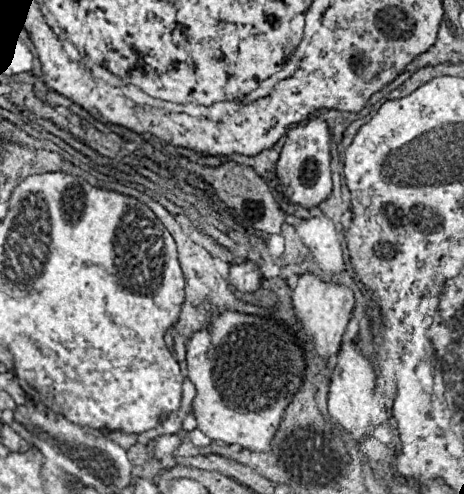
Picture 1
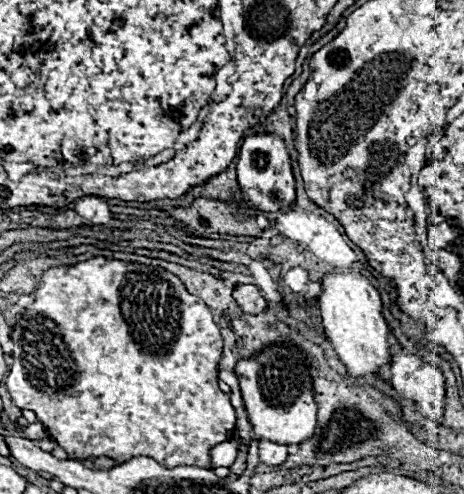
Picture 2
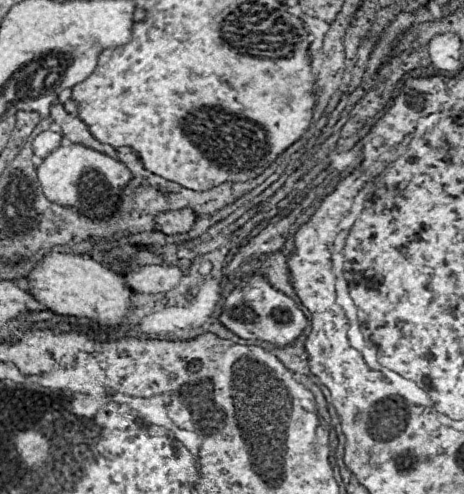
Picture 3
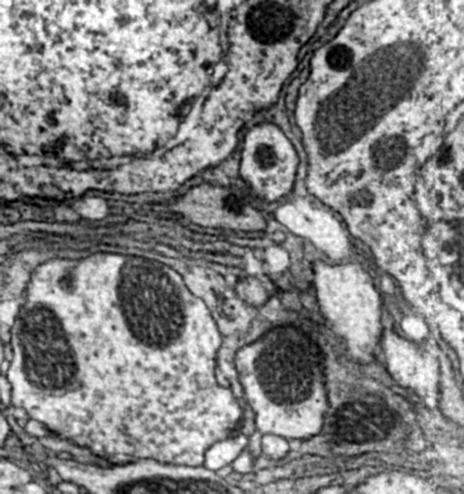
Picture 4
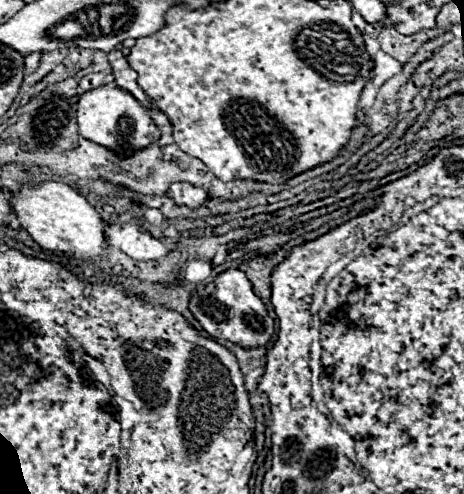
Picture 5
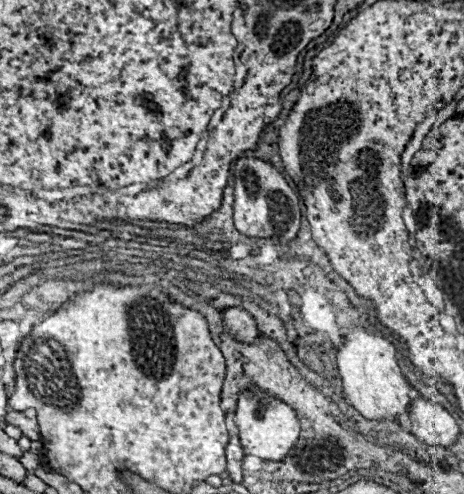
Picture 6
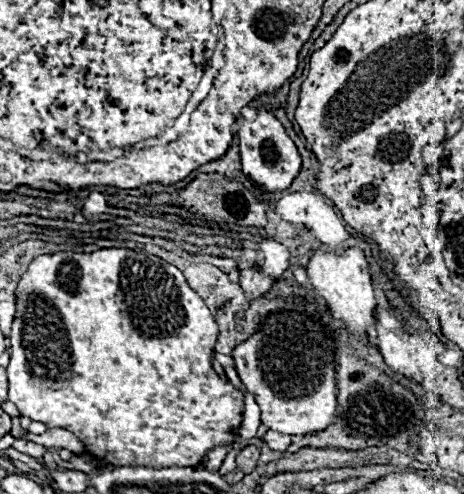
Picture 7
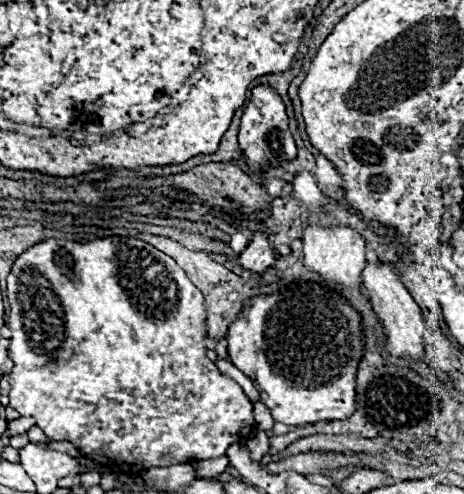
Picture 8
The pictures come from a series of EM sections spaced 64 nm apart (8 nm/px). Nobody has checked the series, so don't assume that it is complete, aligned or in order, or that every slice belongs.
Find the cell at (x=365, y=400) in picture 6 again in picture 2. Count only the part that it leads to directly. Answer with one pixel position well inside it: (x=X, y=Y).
(x=351, y=308)

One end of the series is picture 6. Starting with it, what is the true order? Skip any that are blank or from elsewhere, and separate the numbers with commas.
6, 5, 3, 2, 4, 7, 1, 8

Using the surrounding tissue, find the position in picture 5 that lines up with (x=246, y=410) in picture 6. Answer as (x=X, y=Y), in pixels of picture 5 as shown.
(x=137, y=114)

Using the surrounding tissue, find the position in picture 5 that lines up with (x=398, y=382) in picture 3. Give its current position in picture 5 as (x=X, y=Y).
(x=340, y=432)

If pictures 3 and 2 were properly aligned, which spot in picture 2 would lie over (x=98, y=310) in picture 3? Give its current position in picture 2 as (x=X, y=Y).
(x=365, y=312)

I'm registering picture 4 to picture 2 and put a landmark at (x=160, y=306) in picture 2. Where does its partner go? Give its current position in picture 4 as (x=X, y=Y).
(x=160, y=306)

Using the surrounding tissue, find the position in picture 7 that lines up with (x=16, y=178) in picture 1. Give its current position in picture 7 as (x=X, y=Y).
(x=7, y=272)

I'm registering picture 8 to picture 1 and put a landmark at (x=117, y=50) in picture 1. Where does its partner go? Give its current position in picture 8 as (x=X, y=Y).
(x=47, y=114)

